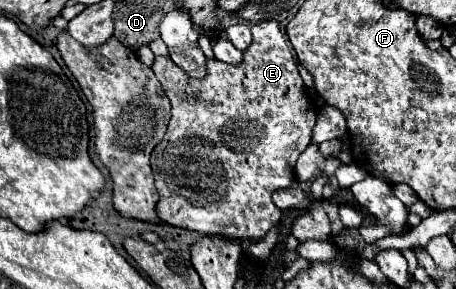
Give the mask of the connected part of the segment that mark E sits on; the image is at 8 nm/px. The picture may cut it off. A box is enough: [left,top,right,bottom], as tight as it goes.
[152,21,318,241]

